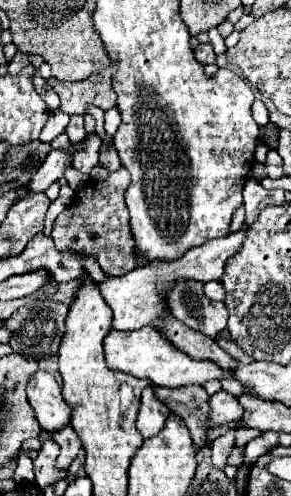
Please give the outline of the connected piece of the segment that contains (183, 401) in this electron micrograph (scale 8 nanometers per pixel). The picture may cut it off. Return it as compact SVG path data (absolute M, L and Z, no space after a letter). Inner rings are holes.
M180 386L180 388L154 388L156 396L170 408L170 412L184 418L196 448L210 444L208 440L208 414L210 414L210 396L198 386Z

